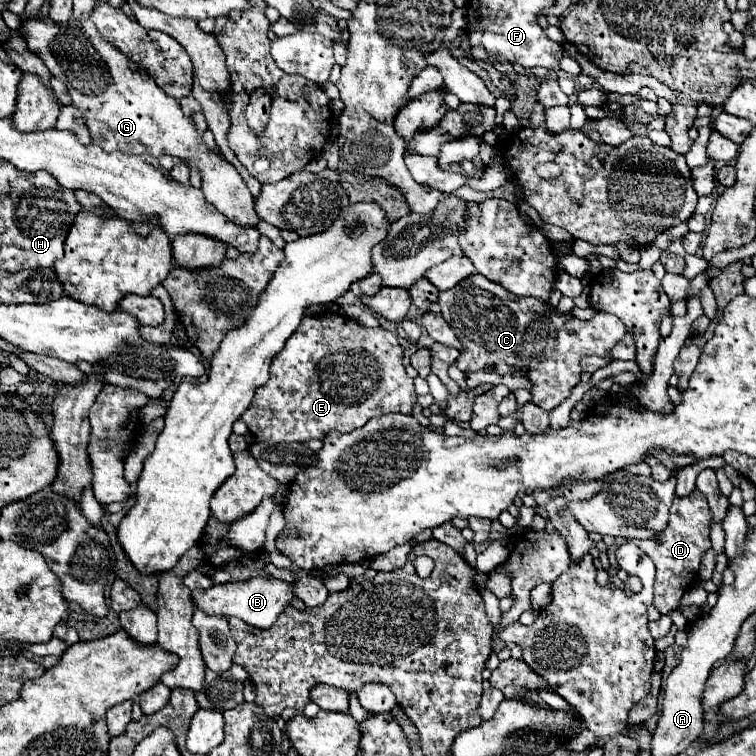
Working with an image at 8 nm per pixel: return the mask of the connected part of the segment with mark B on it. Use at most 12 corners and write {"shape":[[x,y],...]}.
{"shape":[[251,577],[193,591],[207,615],[269,629],[293,583]]}

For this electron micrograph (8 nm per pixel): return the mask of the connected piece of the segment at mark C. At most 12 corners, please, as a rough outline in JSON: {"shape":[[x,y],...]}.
{"shape":[[479,273],[439,293],[455,367],[535,369],[573,319]]}

